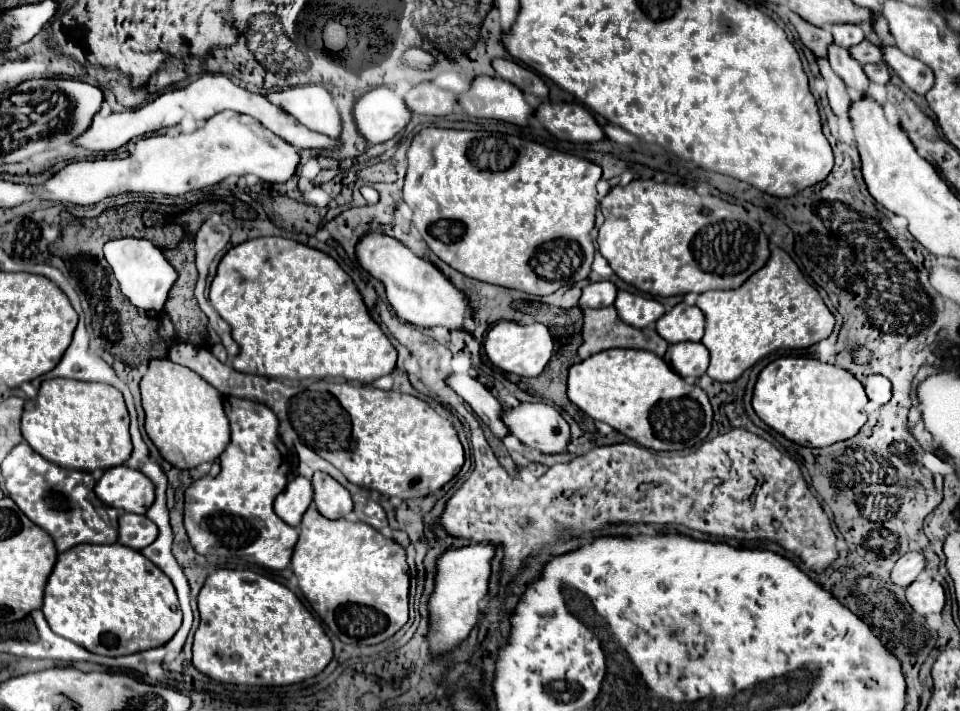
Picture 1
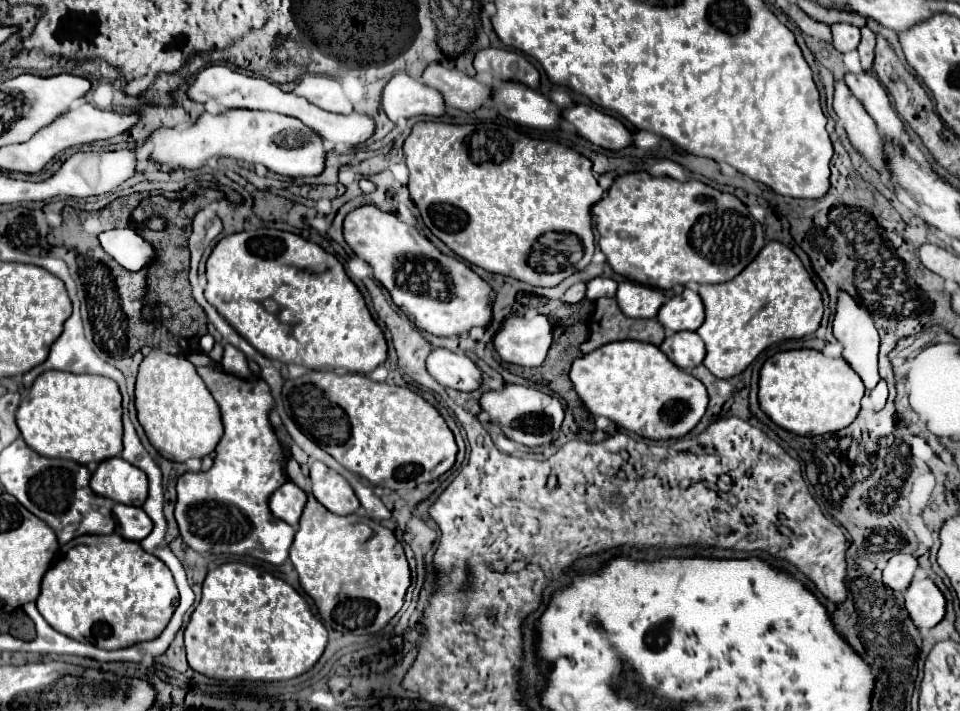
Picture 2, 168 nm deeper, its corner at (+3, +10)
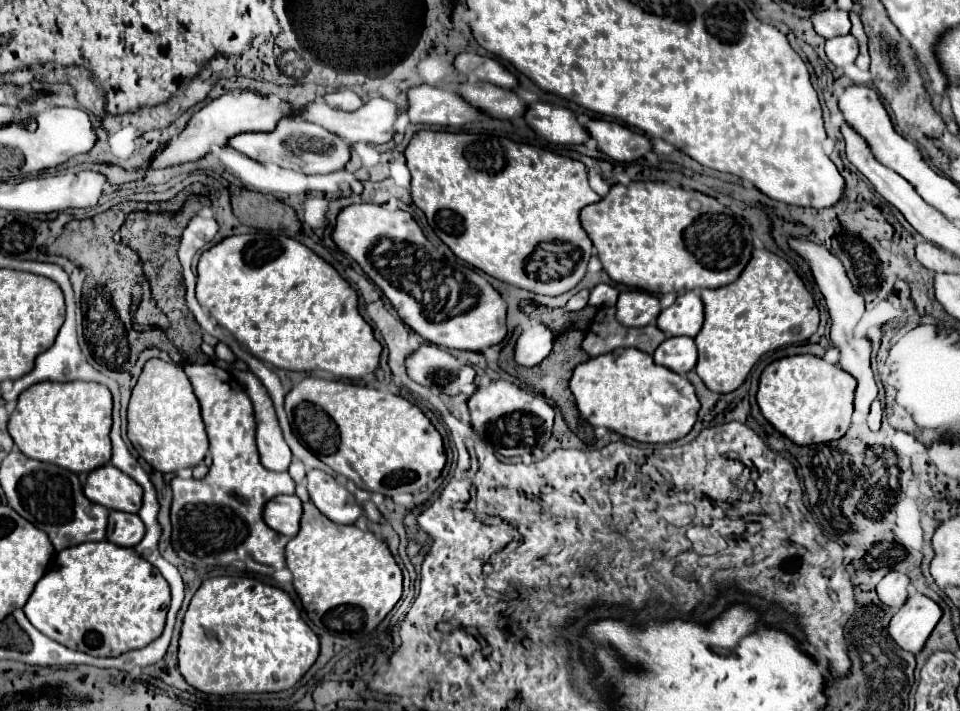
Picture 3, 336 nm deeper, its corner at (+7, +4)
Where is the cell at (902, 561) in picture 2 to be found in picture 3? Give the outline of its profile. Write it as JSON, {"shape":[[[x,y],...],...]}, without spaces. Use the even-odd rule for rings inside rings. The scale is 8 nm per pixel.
{"shape":[[[891,571],[877,585],[877,595],[879,595],[883,605],[887,605],[887,607],[897,611],[907,601],[907,585],[909,585],[907,575],[903,575],[899,571]]]}

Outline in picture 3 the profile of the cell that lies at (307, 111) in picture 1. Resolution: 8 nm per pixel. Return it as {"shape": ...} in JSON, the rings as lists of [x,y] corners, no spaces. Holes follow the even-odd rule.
{"shape":[[[339,89],[335,93],[325,95],[325,103],[333,109],[341,109],[341,111],[355,111],[357,107],[363,105],[363,99],[351,91],[351,89]]]}

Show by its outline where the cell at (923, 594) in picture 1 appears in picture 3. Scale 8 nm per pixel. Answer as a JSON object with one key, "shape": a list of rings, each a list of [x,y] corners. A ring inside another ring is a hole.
{"shape":[[[917,593],[911,595],[907,603],[893,615],[887,631],[901,649],[917,655],[939,619],[941,619],[939,605],[929,597]]]}

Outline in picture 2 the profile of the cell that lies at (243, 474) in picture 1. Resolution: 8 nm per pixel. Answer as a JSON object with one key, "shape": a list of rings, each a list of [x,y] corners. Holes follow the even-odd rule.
{"shape":[[[199,367],[199,375],[203,377],[205,385],[209,387],[211,395],[219,403],[225,435],[221,437],[217,449],[215,449],[215,463],[209,471],[199,473],[185,473],[177,481],[177,505],[175,505],[175,519],[181,531],[183,541],[203,553],[231,553],[231,555],[251,555],[255,559],[267,561],[271,565],[281,565],[289,557],[289,547],[295,537],[295,529],[277,519],[269,509],[269,497],[275,489],[279,489],[285,481],[285,449],[281,441],[277,439],[273,425],[269,421],[269,413],[275,409],[275,399],[271,395],[269,385],[263,379],[239,379],[235,375],[229,375],[219,369],[211,367]]]}

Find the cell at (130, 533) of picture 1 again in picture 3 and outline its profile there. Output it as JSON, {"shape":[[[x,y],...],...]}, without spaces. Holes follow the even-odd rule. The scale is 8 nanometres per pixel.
{"shape":[[[123,511],[109,513],[107,541],[121,547],[135,547],[143,539],[143,535],[145,535],[145,527],[139,515],[123,513]]]}

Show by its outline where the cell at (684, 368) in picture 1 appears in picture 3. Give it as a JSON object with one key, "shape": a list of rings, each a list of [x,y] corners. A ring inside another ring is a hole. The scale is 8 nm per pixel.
{"shape":[[[671,337],[665,339],[653,353],[657,365],[669,367],[671,371],[685,375],[697,363],[697,347],[691,337]]]}

